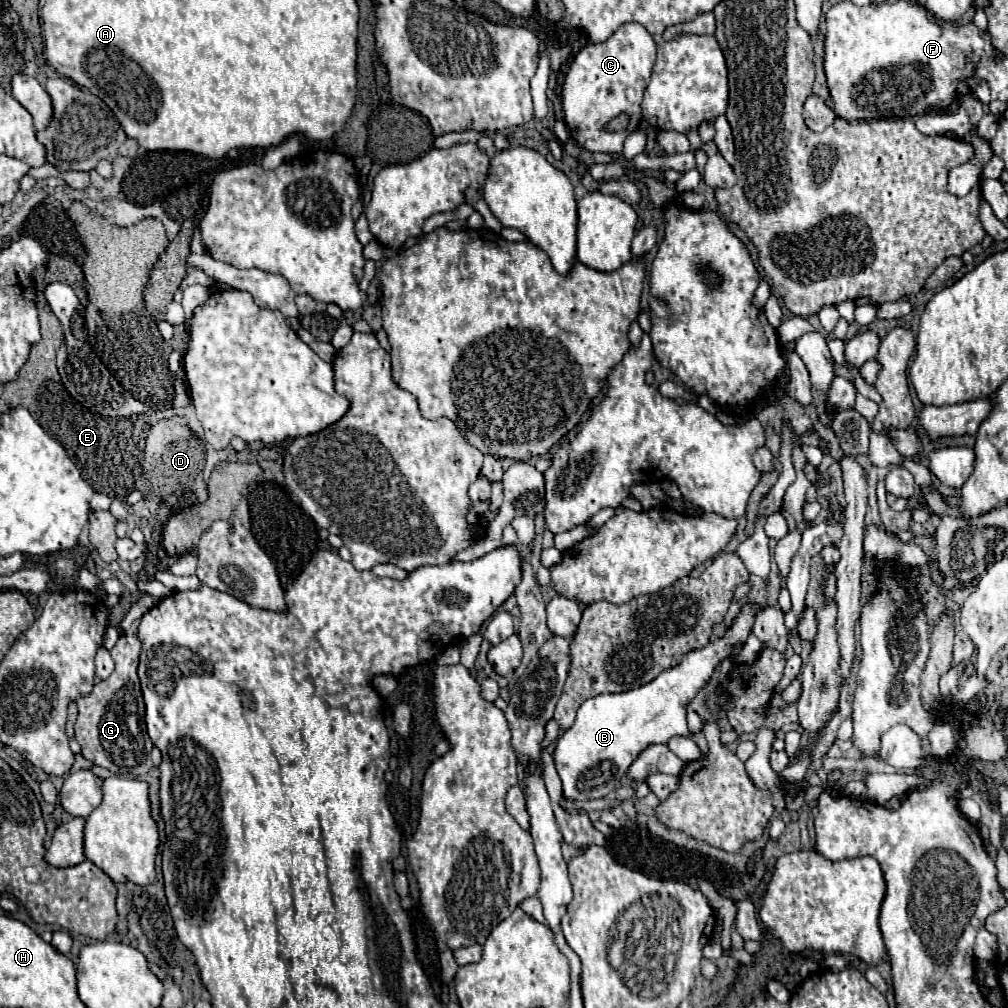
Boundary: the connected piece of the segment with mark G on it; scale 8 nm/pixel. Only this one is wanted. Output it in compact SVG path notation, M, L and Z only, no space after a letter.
M121 635L111 649L115 671L107 679L95 683L87 697L77 699L79 715L75 723L75 739L81 745L81 755L91 763L109 769L113 775L127 779L137 779L153 767L153 743L145 727L145 703L137 675L139 651L141 639L137 635Z

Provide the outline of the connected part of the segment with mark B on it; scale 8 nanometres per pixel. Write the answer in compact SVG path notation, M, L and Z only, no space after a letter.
M745 601L739 615L733 619L723 637L709 641L701 649L687 651L681 663L665 669L651 683L645 683L631 691L597 695L587 699L579 707L573 727L569 727L559 737L555 747L555 767L563 781L563 797L583 801L607 797L611 791L615 791L617 767L621 781L629 765L649 745L667 743L671 737L677 735L691 735L685 721L687 703L691 703L693 697L707 685L723 659L731 657L735 649L743 649L753 629L753 619L757 617L757 611L761 611L757 603Z

